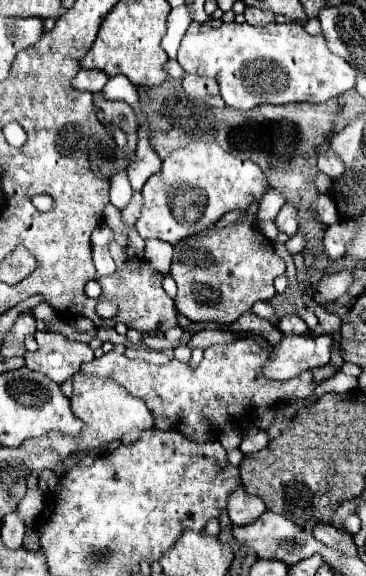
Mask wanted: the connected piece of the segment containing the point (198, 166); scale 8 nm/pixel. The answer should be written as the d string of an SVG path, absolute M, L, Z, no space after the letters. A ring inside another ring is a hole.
M189 143L163 159L161 169L147 179L143 187L145 205L137 219L137 231L143 239L159 239L175 245L213 225L227 211L247 209L267 187L265 173L251 159L233 157L217 143Z

